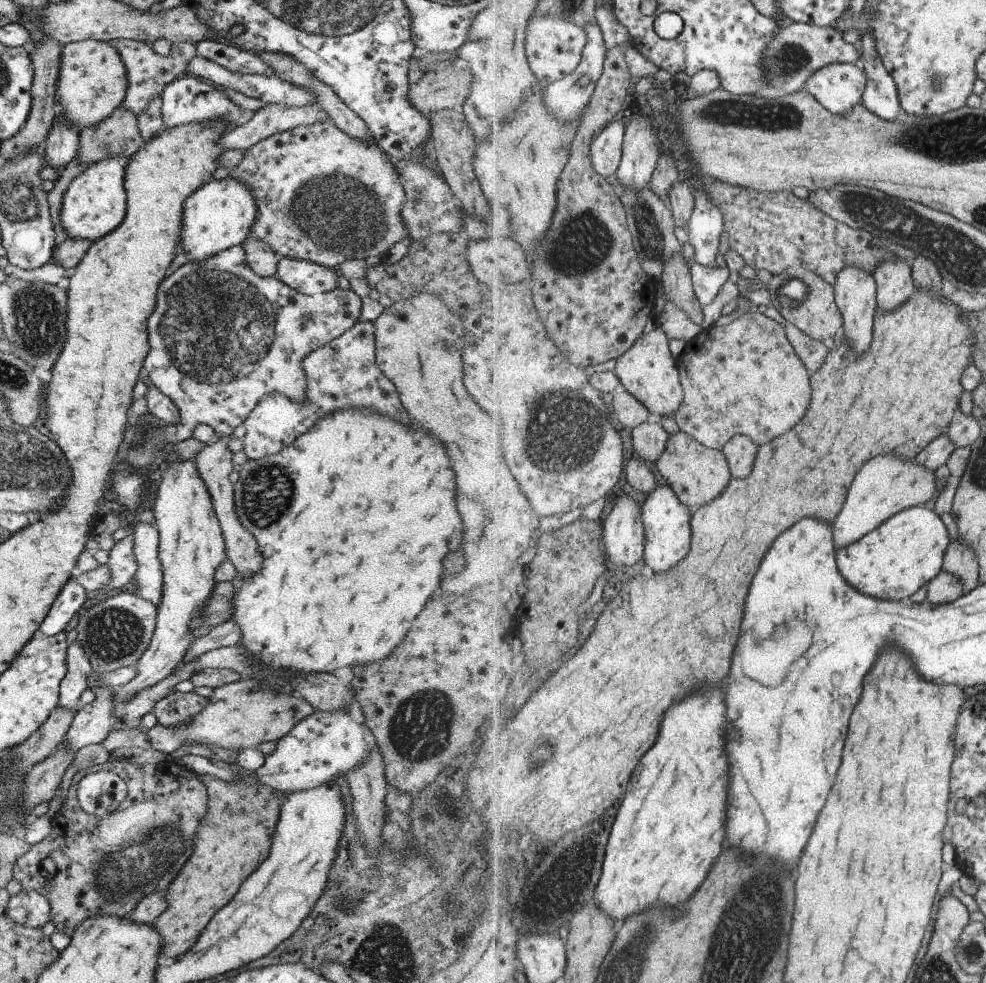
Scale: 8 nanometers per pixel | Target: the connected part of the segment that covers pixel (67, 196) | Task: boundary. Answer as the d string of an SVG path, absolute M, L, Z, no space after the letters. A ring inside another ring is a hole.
M108 158L89 164L74 178L62 196L58 219L67 239L89 241L90 244L115 230L126 211L123 186L125 159Z

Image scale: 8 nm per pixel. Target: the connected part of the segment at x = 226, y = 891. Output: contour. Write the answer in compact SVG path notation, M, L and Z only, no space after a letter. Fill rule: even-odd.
M198 775L206 788L206 813L192 838L192 853L168 884L166 909L151 923L162 938L161 954L180 958L194 944L209 919L234 896L239 885L267 856L281 799L266 784L229 784L213 775Z

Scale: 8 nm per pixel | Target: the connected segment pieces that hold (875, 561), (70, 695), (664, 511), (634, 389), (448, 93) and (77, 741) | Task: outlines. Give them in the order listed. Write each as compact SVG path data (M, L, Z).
M925 506L902 510L853 545L839 549L836 561L843 576L866 595L903 601L944 570L947 549L953 542L940 514Z
M73 641L66 648L66 673L59 683L58 706L76 708L79 694L88 688L92 668L83 647Z
M661 484L650 495L642 498L642 515L647 532L645 563L657 572L667 572L681 562L691 550L690 508L679 500L678 494L668 484Z
M658 327L639 338L635 345L616 360L616 372L623 388L636 396L652 412L654 420L660 416L674 416L684 401L678 359L671 354L669 339L665 331Z
M458 61L443 69L429 70L424 73L416 83L408 85L407 98L416 110L425 115L428 120L430 114L436 110L460 109L469 94L471 83L472 72L464 62Z
M100 687L89 688L94 694L92 702L76 709L66 736L57 746L57 749L71 749L73 752L90 744L101 741L113 730L112 709L113 702L110 692L113 688Z

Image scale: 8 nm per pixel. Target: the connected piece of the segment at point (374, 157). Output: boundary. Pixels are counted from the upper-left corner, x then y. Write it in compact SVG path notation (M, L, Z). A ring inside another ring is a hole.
M330 120L313 123L312 125L299 125L256 142L245 150L243 159L239 164L230 169L227 177L243 183L251 191L257 212L250 228L250 234L253 234L260 241L266 242L279 258L287 257L313 261L315 264L337 270L339 264L345 262L345 260L361 260L361 258L369 258L369 256L371 258L377 256L379 259L383 259L389 247L404 237L408 238L406 226L400 219L400 208L406 199L405 192L398 179L398 172L395 170L394 162L390 160L372 139L371 141L362 141L348 137L347 134L339 130Z

